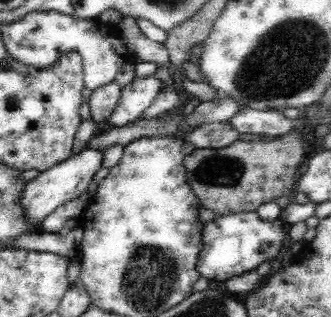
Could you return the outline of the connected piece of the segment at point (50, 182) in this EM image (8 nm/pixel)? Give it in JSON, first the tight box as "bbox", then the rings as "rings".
{"bbox":[21,148,103,225],"rings":[[[83,148],[78,153],[72,153],[64,162],[39,172],[38,176],[27,181],[21,195],[21,205],[25,208],[25,217],[29,219],[29,223],[41,225],[43,219],[59,205],[80,197],[101,167],[103,167],[102,152]]]}

